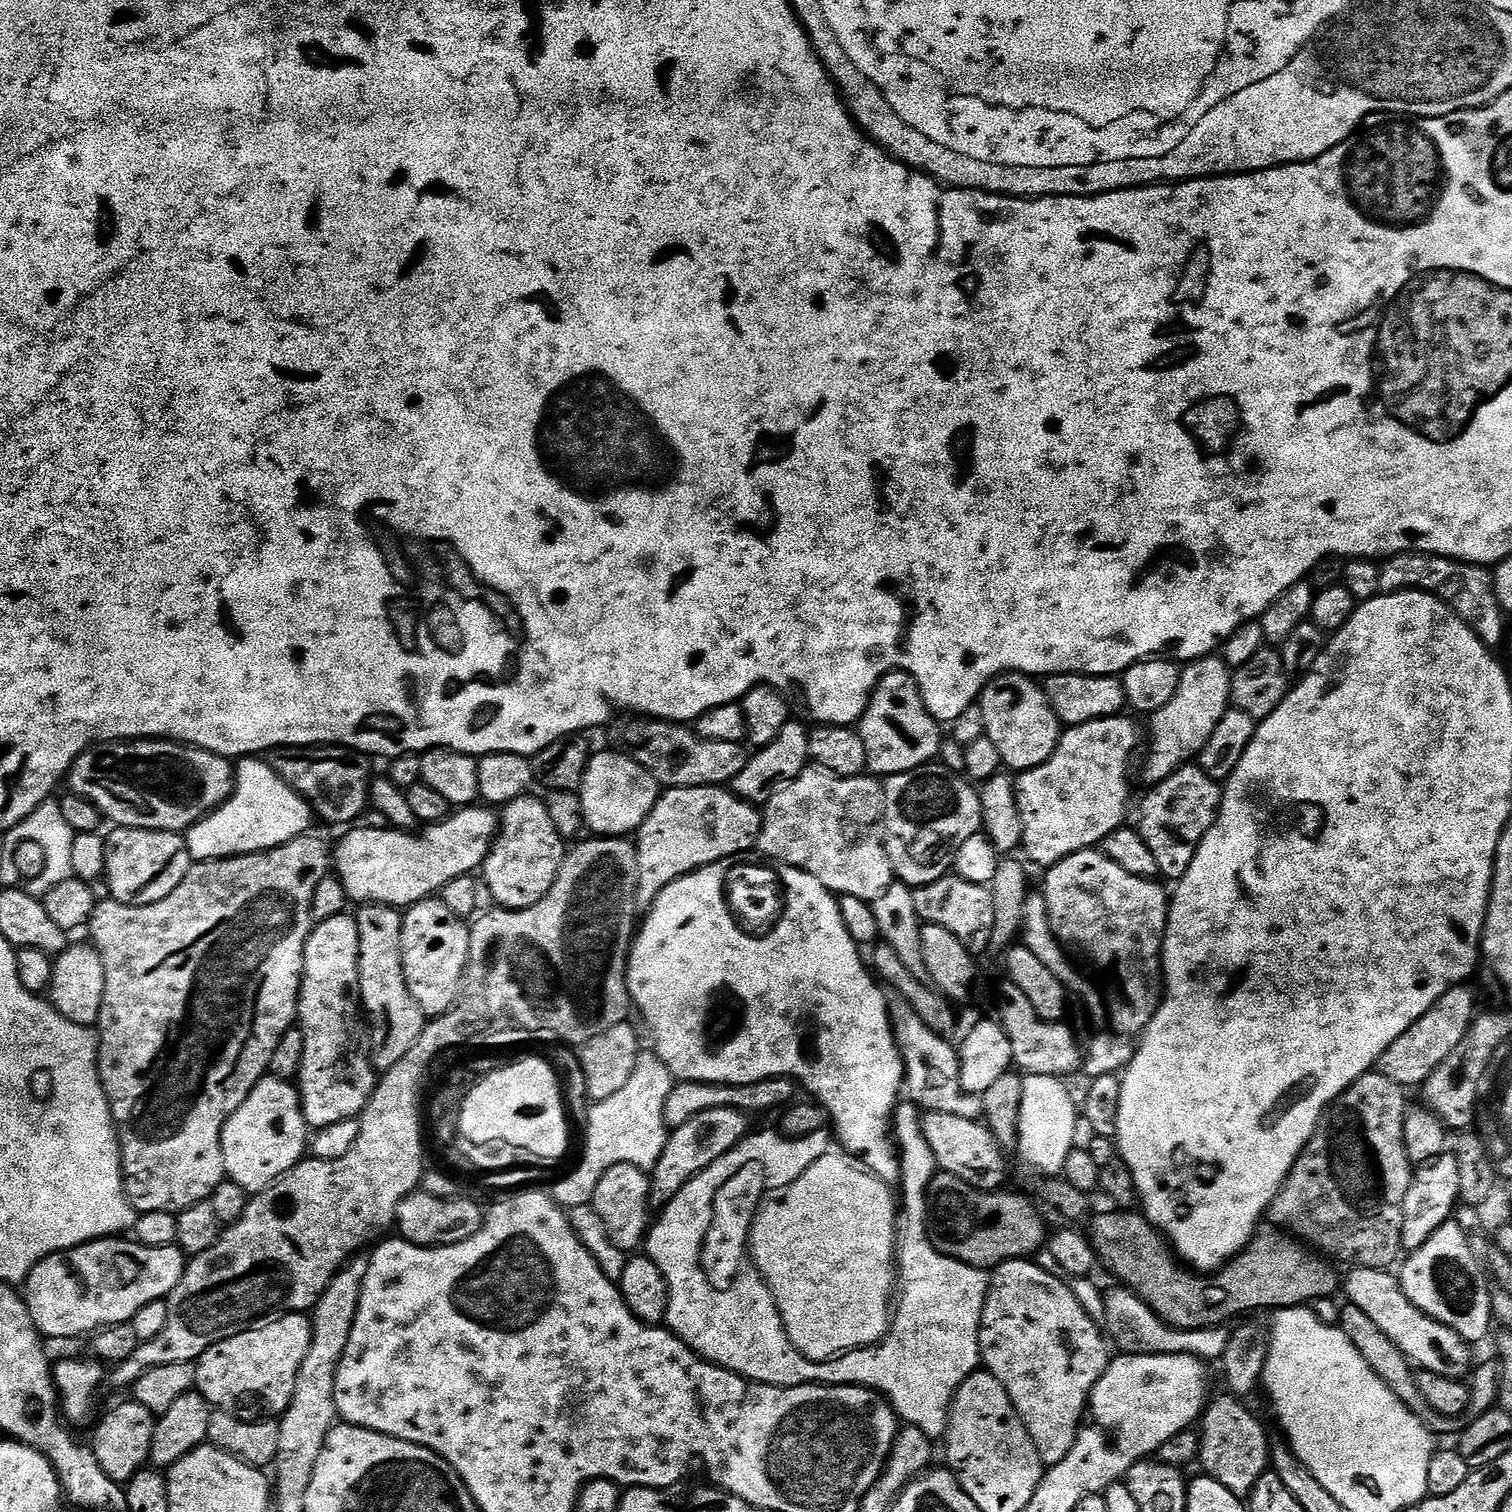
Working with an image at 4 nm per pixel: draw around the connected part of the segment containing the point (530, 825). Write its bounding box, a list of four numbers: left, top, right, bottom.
[482,794,566,910]

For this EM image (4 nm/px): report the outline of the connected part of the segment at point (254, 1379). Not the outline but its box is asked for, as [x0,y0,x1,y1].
[195,1312,312,1420]

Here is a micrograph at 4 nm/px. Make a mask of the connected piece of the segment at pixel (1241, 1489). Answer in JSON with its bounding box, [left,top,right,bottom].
[1198,1394,1270,1496]

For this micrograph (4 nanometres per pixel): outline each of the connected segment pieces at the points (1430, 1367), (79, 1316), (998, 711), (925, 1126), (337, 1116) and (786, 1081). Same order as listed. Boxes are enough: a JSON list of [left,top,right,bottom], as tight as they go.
[[1342,1267,1473,1381],[26,1238,185,1340],[978,674,1062,773],[918,1112,1008,1192],[298,914,378,1130],[666,1076,798,1129]]

